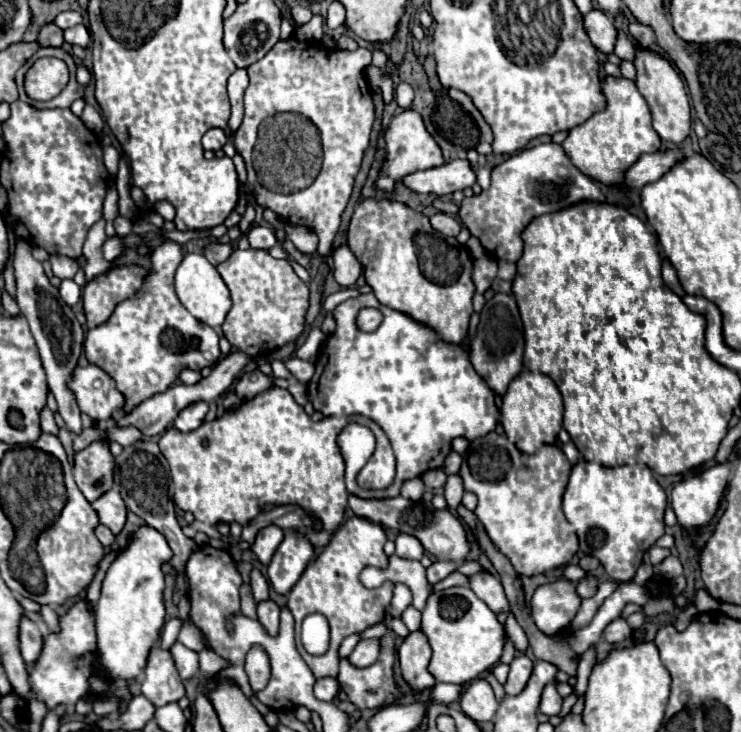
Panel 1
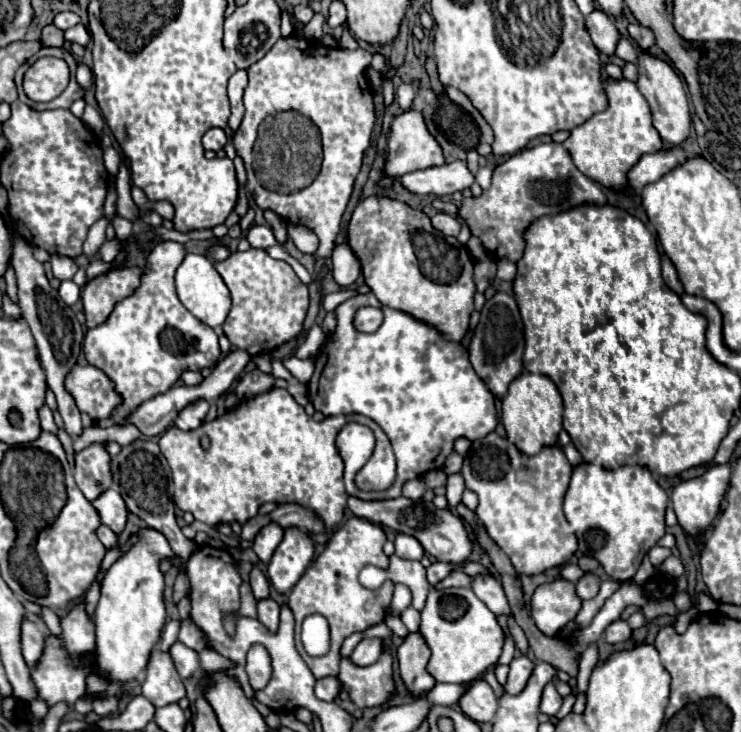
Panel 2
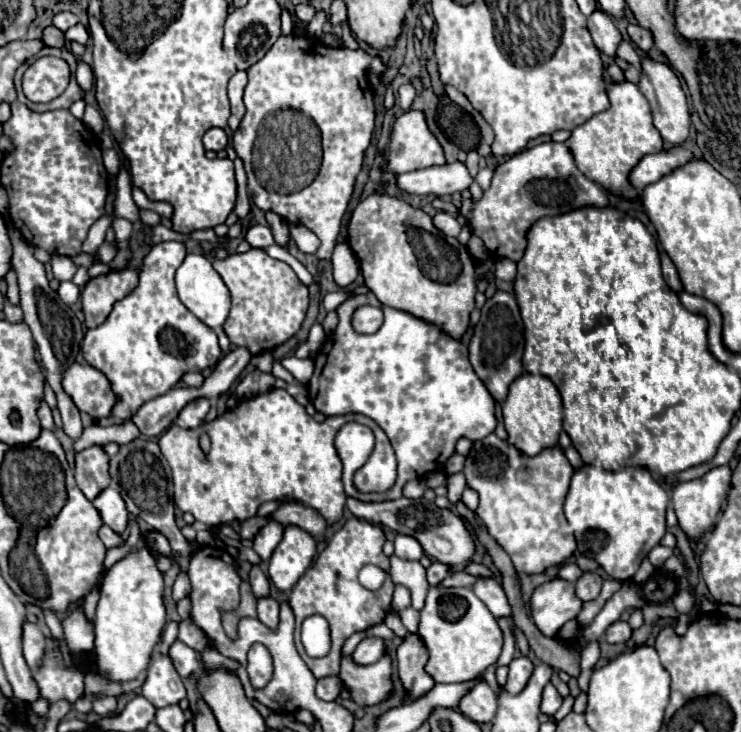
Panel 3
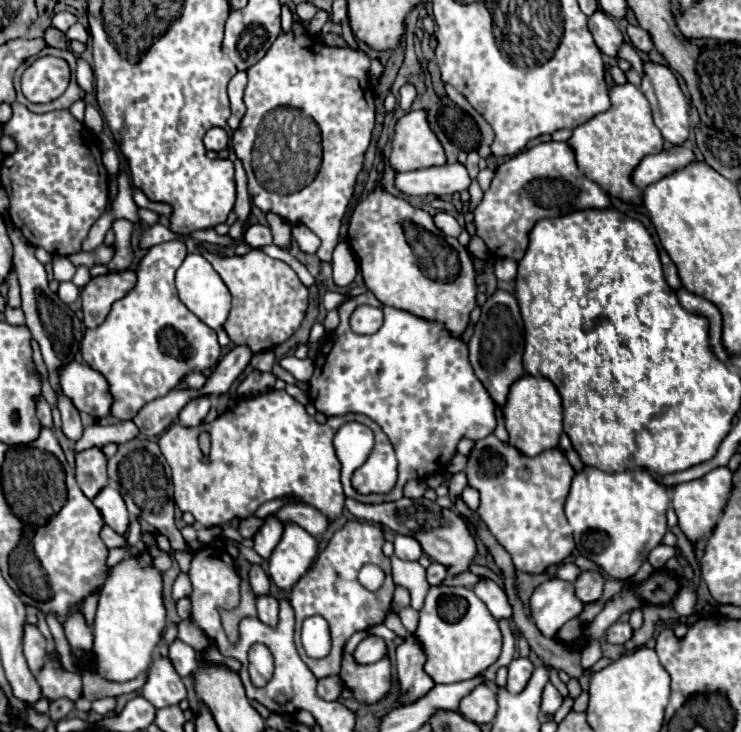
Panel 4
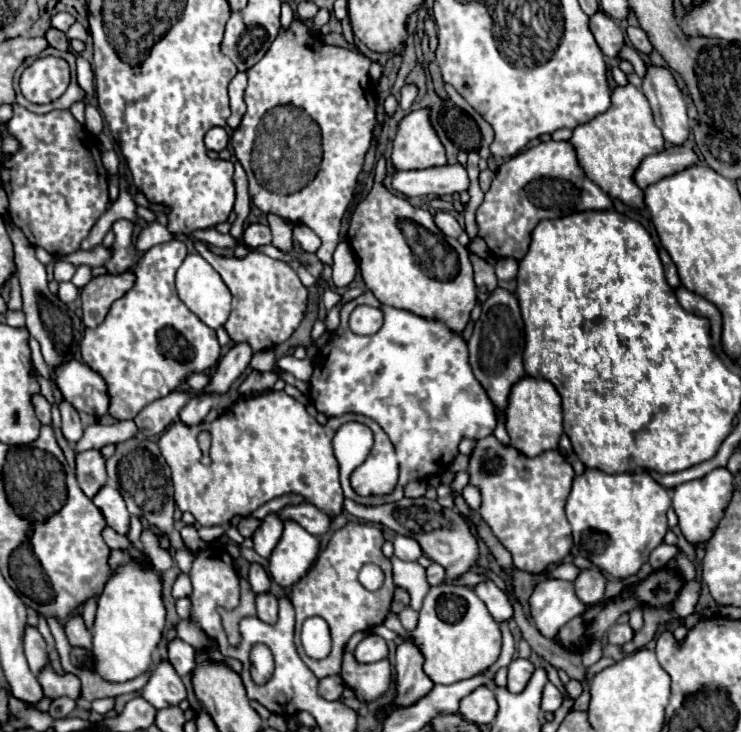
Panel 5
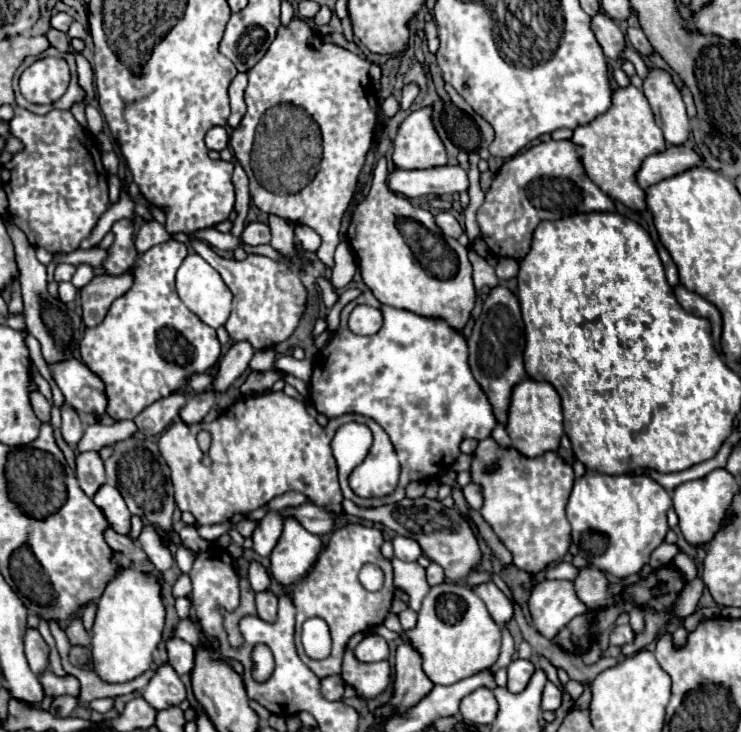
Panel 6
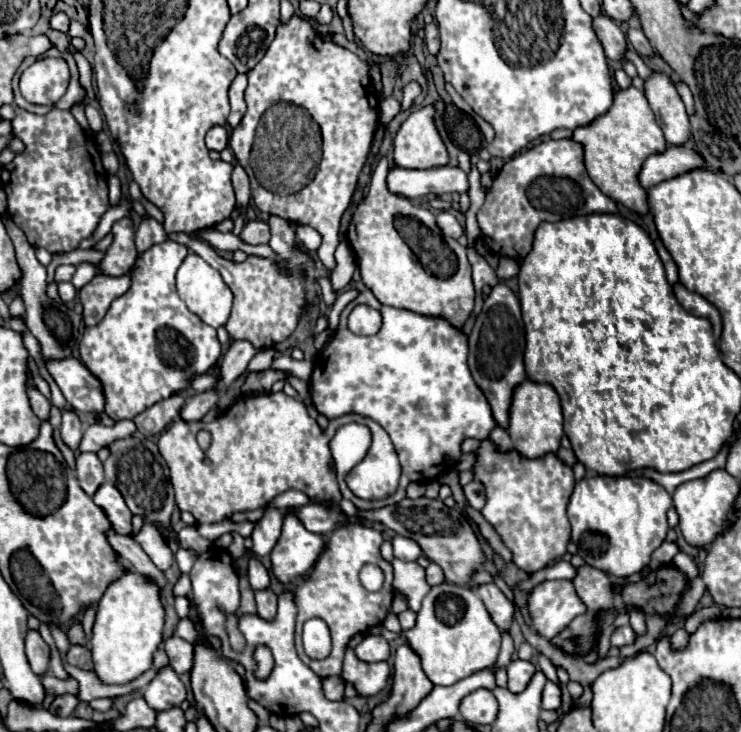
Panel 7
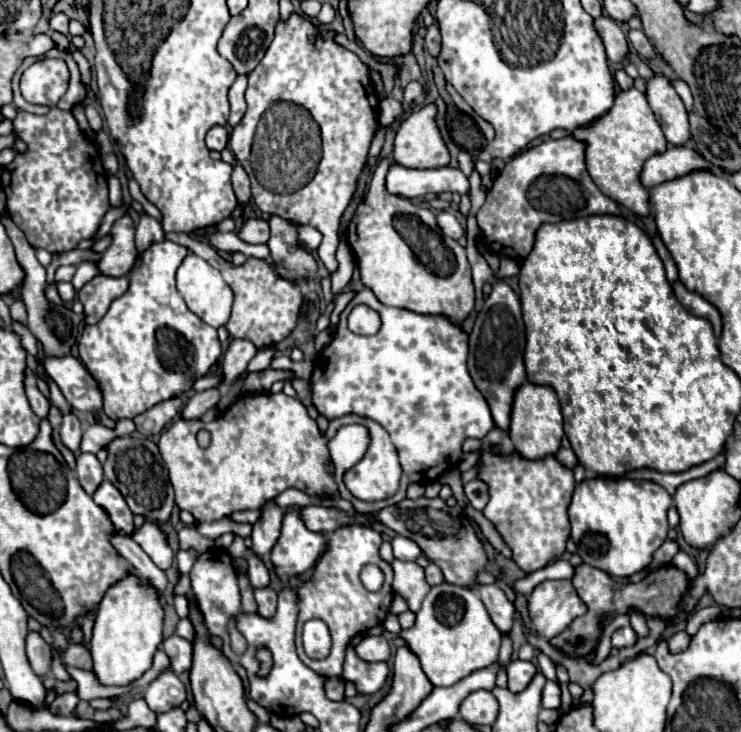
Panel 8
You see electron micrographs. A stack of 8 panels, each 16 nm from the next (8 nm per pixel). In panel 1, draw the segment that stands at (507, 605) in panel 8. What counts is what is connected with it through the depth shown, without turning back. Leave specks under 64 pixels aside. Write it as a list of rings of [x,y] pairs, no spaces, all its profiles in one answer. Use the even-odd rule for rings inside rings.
[[[476,574],[476,576],[470,576],[470,588],[474,590],[474,594],[484,600],[488,604],[488,608],[494,612],[494,614],[500,614],[500,612],[510,612],[510,606],[508,606],[508,600],[506,600],[506,594],[504,594],[504,588],[500,584],[500,580],[494,576],[494,574]]]

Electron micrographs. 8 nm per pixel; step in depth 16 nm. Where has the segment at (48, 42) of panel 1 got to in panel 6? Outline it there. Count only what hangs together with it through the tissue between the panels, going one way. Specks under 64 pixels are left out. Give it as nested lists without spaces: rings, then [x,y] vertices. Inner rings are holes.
[[[48,30],[48,40],[50,40],[50,44],[54,46],[54,48],[58,48],[60,52],[68,52],[68,48],[70,48],[70,40],[68,40],[68,36],[64,34],[64,32],[58,32],[58,30]]]

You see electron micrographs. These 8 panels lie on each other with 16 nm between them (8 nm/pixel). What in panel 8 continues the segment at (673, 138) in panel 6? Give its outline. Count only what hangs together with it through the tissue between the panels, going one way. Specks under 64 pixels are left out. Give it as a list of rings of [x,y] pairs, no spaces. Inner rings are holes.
[[[654,76],[652,80],[648,80],[646,98],[666,140],[674,146],[684,146],[690,140],[688,114],[670,80],[664,76]]]

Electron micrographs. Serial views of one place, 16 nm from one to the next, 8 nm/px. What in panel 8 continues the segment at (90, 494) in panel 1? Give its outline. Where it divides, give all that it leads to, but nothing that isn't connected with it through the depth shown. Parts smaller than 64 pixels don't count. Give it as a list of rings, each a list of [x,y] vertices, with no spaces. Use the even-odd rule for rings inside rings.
[[[80,454],[76,458],[76,476],[80,486],[88,492],[94,494],[94,490],[100,486],[100,482],[104,480],[104,472],[102,472],[102,464],[98,462],[98,458],[94,454]]]

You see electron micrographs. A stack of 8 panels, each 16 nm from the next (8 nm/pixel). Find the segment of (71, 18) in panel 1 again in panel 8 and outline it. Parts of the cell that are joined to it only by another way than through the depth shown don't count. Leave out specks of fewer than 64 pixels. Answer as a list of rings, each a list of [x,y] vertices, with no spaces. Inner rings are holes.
[[[54,14],[52,20],[50,20],[50,30],[60,32],[64,36],[70,36],[68,34],[68,16],[66,14]]]

